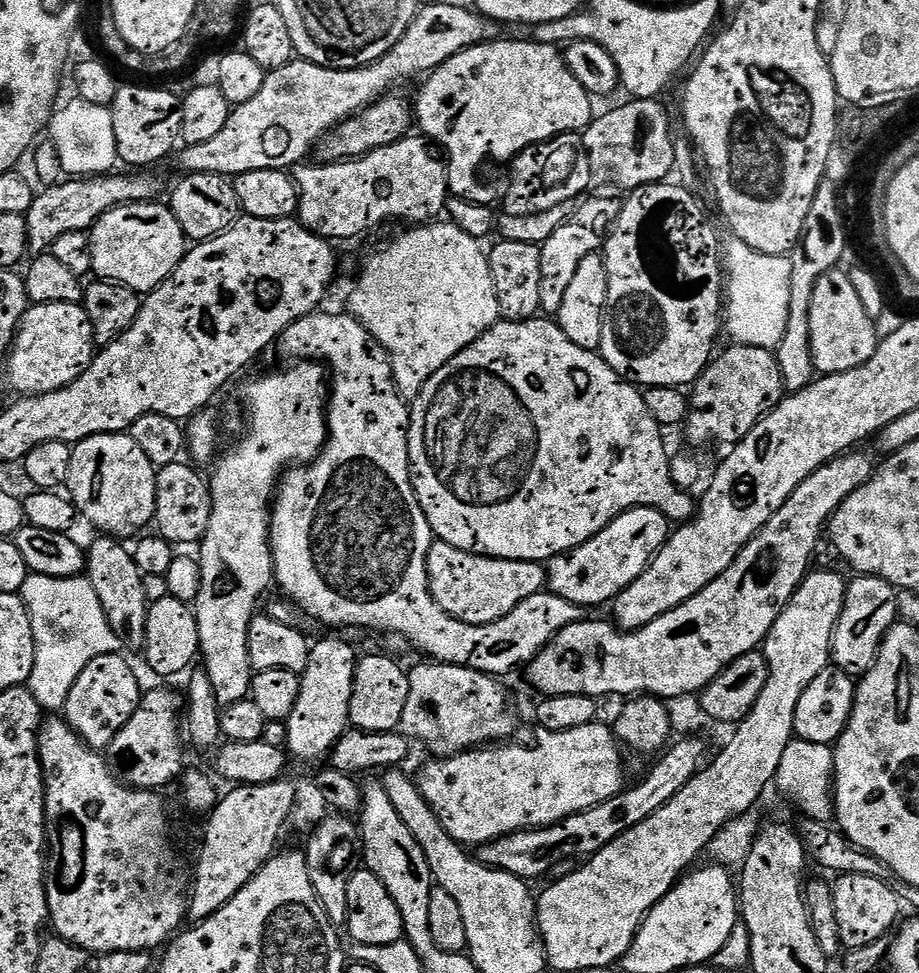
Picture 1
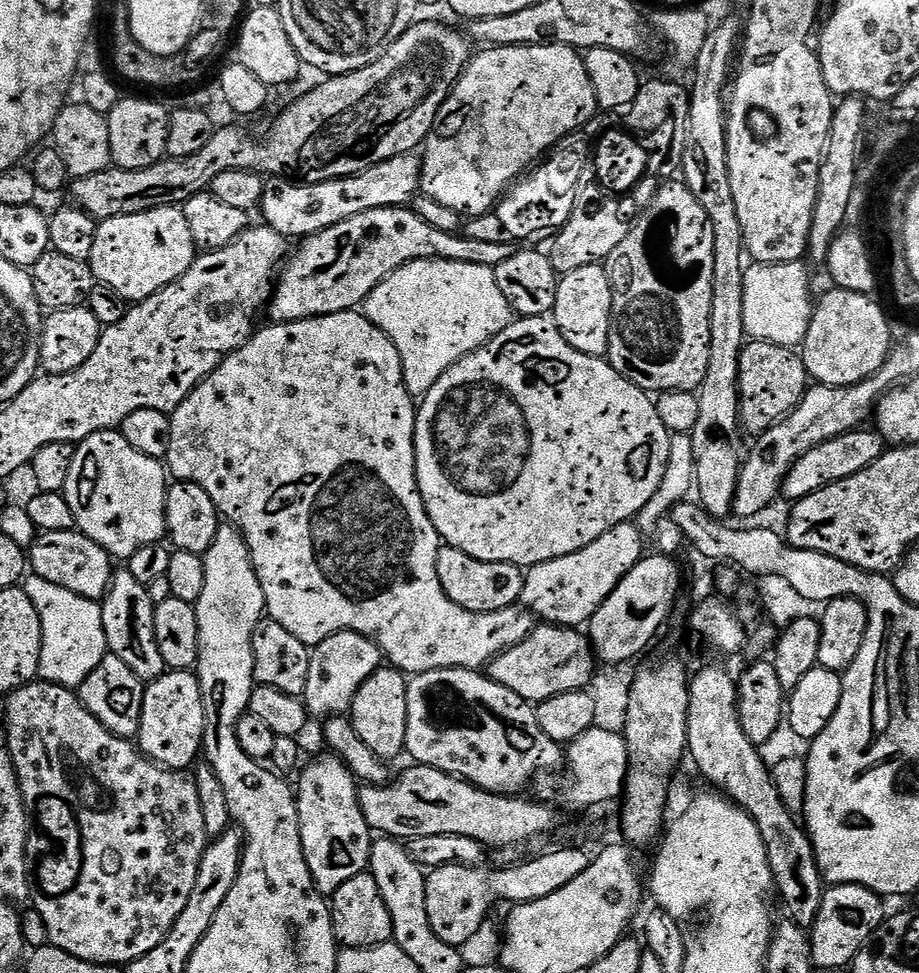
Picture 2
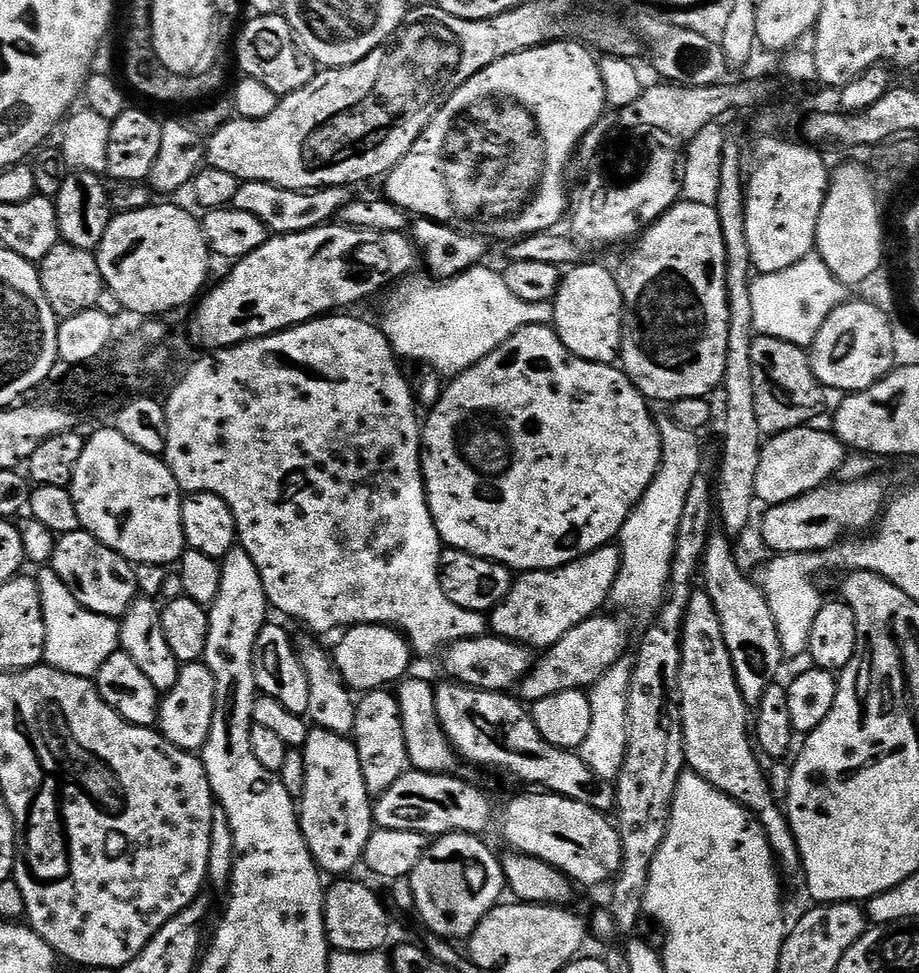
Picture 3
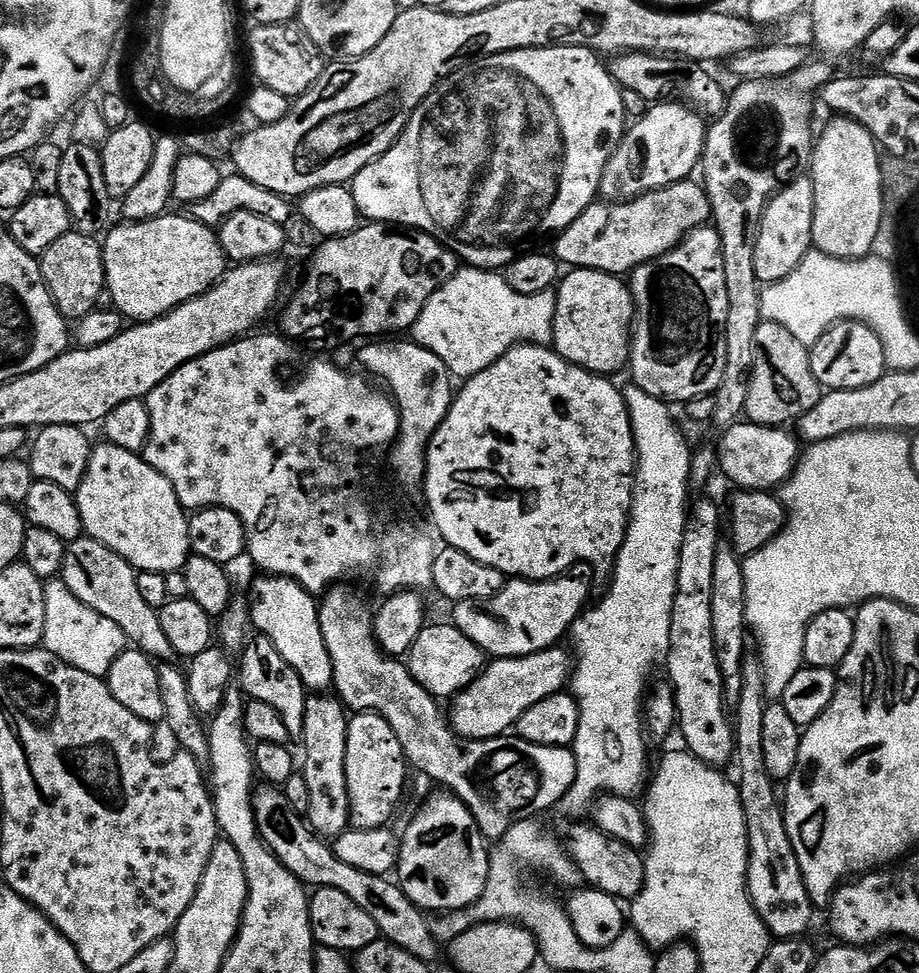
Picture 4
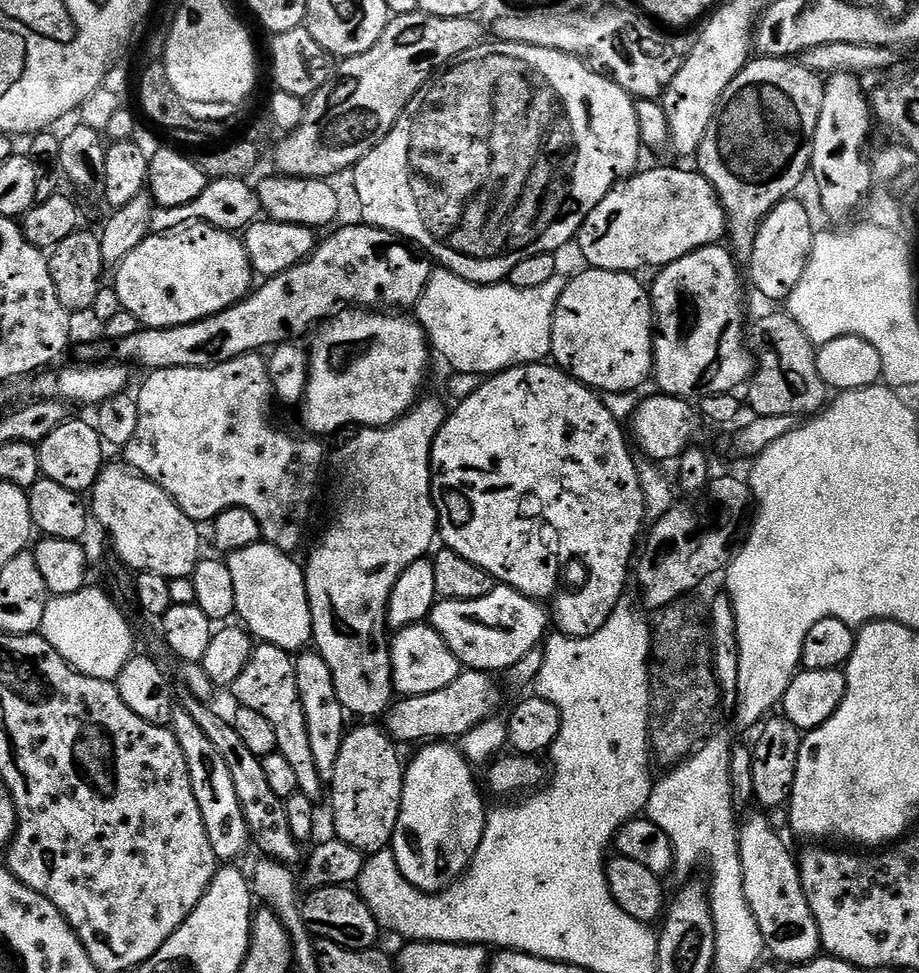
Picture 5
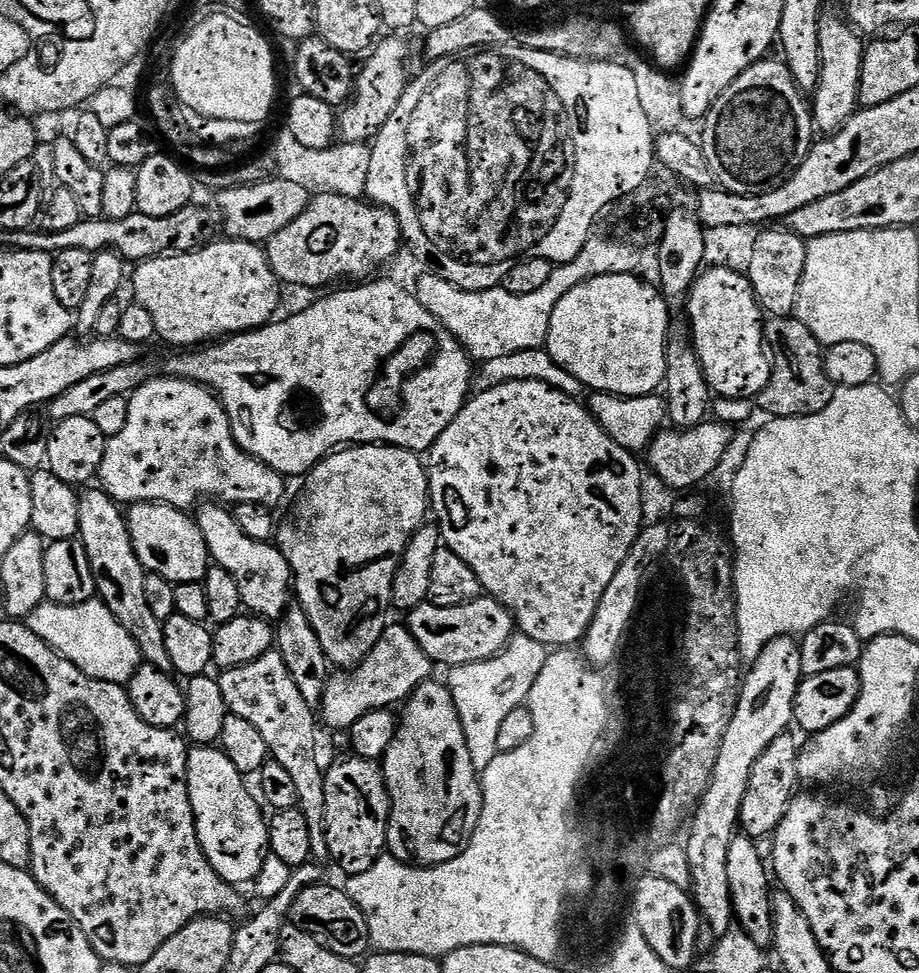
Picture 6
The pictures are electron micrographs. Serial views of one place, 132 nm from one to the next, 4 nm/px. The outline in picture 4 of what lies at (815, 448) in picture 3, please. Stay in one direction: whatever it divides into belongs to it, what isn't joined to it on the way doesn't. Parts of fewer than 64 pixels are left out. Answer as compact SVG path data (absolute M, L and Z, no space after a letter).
M737 422L723 429L718 447L718 468L728 475L737 489L746 492L767 492L776 490L792 474L802 451L797 437L783 427L768 428L765 424Z

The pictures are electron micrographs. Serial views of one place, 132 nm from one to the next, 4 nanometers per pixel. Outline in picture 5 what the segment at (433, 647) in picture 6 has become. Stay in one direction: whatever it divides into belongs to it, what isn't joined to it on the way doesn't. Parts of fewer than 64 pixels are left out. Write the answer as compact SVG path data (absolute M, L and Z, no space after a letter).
M497 583L482 598L473 600L442 600L437 599L432 608L430 623L438 634L442 634L442 642L454 650L454 654L460 659L461 665L465 669L473 672L487 672L497 674L496 672L507 673L530 650L540 648L550 632L550 612L541 601L531 600L526 594L514 590L509 584Z

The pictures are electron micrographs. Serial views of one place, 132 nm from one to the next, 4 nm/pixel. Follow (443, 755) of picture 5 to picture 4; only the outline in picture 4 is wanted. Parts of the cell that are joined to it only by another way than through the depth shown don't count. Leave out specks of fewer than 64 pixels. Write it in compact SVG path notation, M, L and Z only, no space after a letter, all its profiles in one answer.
M447 790L437 793L399 837L400 859L395 870L406 898L428 914L457 912L478 902L486 890L492 861L489 841L468 807Z

